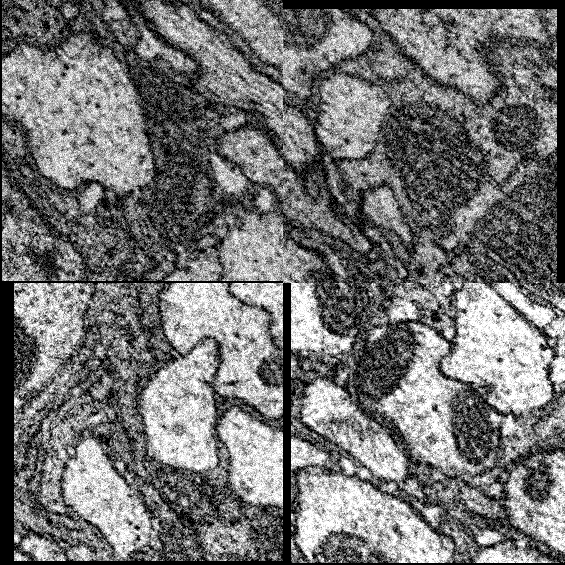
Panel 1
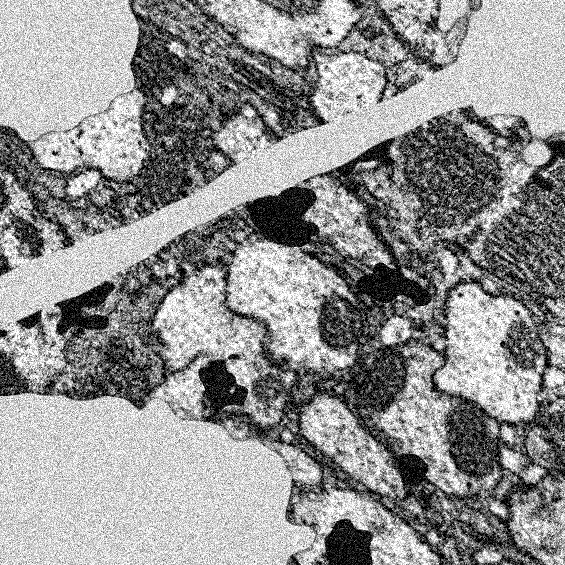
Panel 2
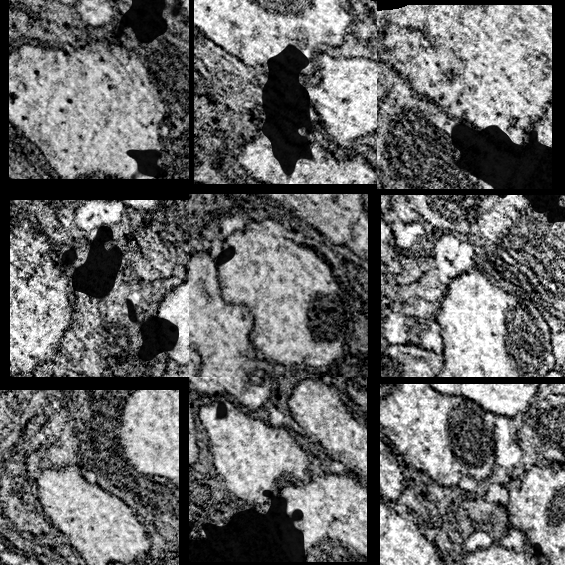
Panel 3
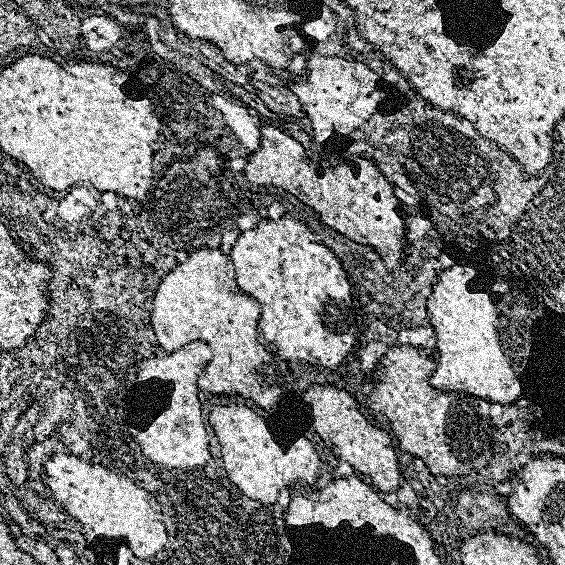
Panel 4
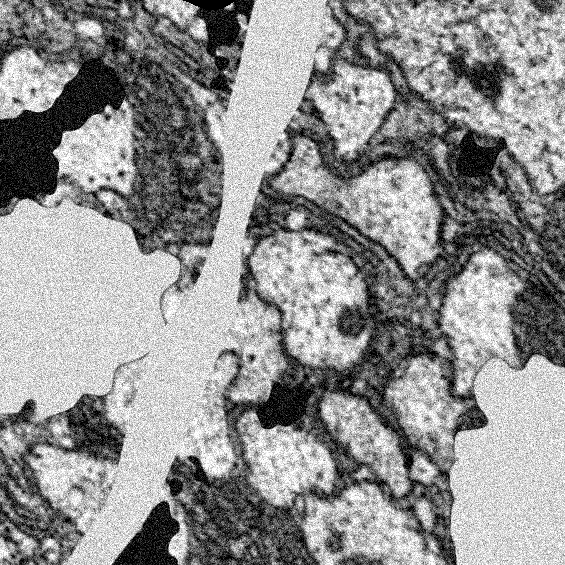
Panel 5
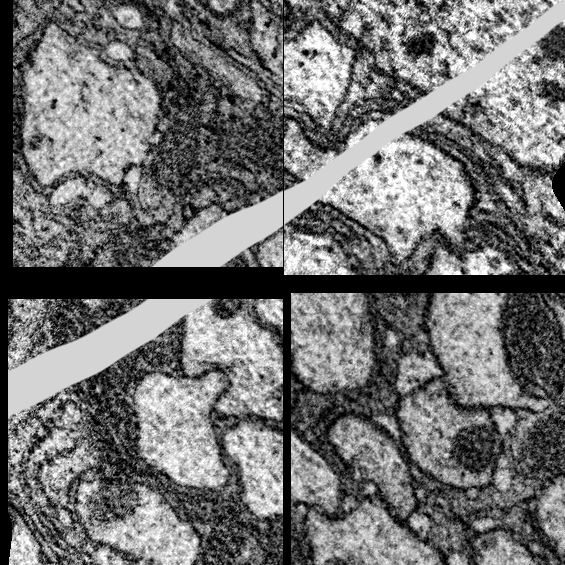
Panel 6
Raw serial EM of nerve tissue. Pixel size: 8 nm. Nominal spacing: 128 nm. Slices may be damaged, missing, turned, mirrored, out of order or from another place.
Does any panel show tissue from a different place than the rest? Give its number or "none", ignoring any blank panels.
none

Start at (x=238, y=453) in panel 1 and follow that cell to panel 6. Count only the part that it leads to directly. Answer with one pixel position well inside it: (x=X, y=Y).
(x=278, y=473)

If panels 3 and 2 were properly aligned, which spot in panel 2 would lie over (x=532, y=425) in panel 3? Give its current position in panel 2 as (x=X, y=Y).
(x=534, y=431)

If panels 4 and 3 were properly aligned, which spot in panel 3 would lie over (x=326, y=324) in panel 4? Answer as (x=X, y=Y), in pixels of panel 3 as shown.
(x=317, y=330)

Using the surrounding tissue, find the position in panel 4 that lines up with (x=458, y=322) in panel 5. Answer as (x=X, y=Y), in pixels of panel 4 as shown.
(x=440, y=315)

